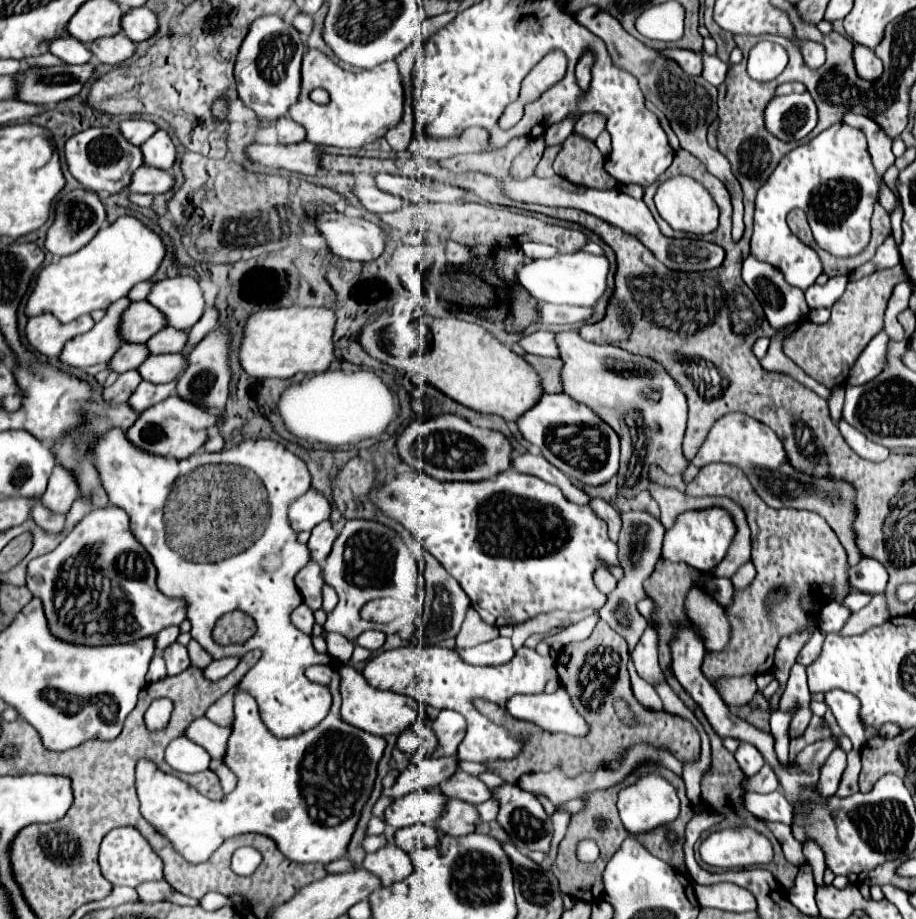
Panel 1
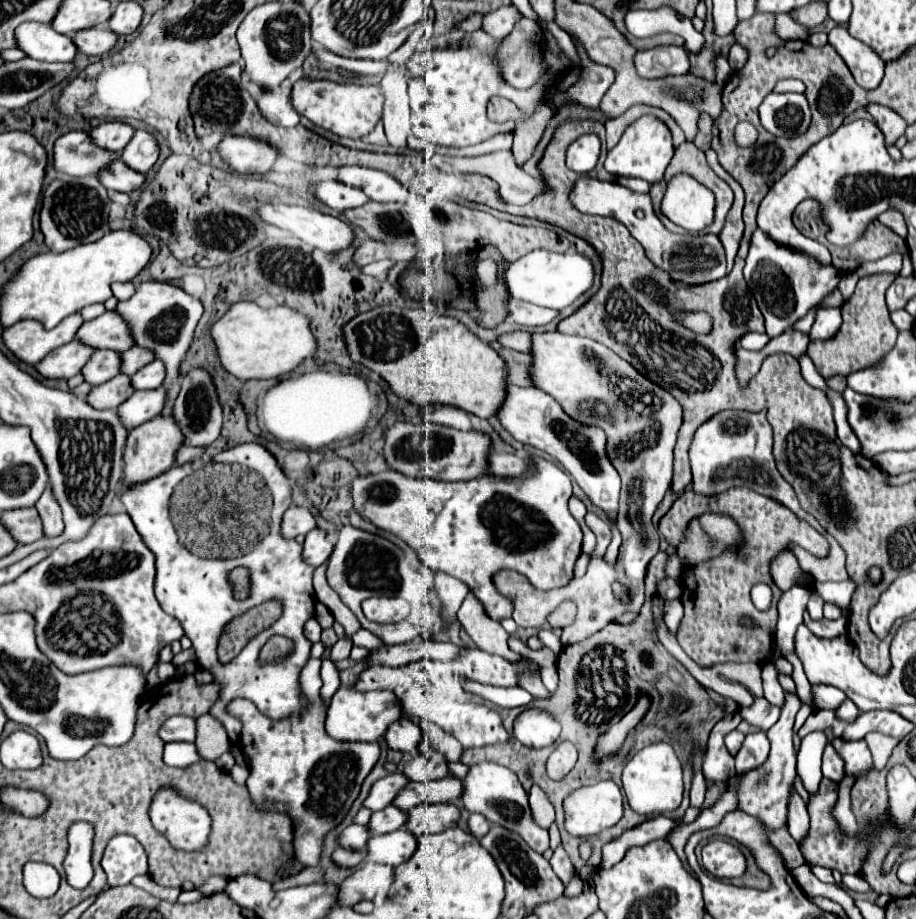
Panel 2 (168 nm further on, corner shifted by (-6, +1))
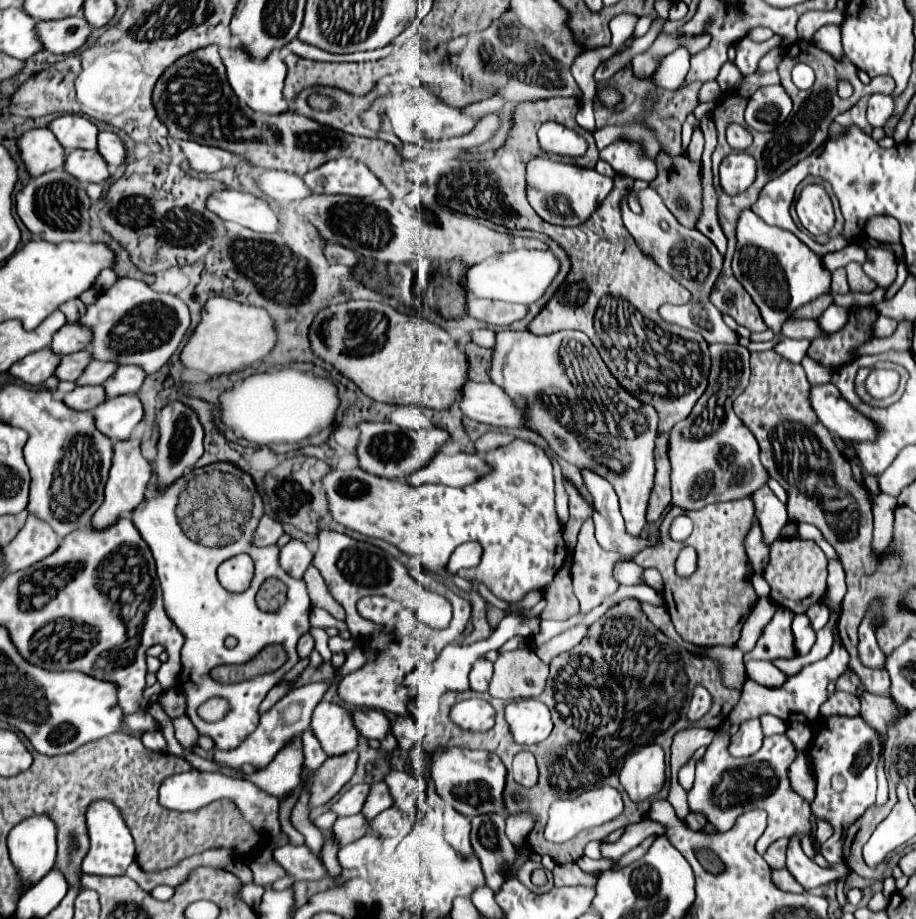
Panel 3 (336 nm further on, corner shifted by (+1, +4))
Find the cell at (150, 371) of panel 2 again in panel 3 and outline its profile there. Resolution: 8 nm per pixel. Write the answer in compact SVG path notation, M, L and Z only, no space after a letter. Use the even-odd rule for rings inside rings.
M121 365L121 367L103 383L105 397L111 399L111 397L119 397L119 395L135 395L135 393L141 389L143 379L145 379L143 369L135 369L135 365L127 365L127 367Z

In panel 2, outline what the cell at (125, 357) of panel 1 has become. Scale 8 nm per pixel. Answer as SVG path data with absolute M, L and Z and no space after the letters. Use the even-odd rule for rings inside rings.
M96 350L90 362L82 368L82 374L86 382L90 382L92 386L98 386L108 382L116 374L120 374L120 366L122 366L122 356L118 352Z

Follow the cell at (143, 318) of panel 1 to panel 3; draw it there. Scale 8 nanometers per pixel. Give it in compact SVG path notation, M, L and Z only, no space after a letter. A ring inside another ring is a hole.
M67 323L53 335L51 351L57 355L75 353L81 349L87 349L89 339L91 339L91 333L87 333L87 329L83 329L81 325L75 325L75 323Z

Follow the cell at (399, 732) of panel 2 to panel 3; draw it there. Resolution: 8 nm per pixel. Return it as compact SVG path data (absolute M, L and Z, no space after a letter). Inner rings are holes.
M353 709L351 719L359 735L367 739L383 739L391 731L389 719L381 711L375 711L375 709Z

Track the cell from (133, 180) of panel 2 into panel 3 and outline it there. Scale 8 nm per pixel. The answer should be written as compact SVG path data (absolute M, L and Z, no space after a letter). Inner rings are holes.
M85 149L69 151L63 167L67 173L71 173L77 181L83 183L103 183L111 175L103 157L99 157L99 153L95 151Z

